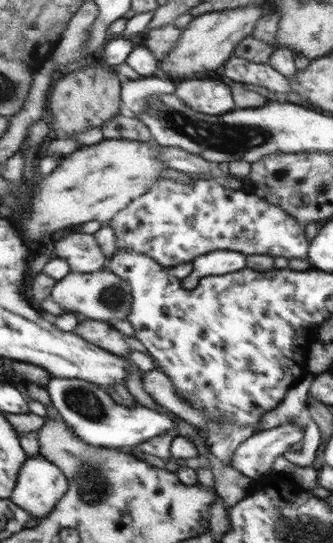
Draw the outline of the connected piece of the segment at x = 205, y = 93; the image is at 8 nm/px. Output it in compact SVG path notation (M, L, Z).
M194 78L191 81L178 82L175 95L205 115L225 115L238 109L232 87L225 80Z

